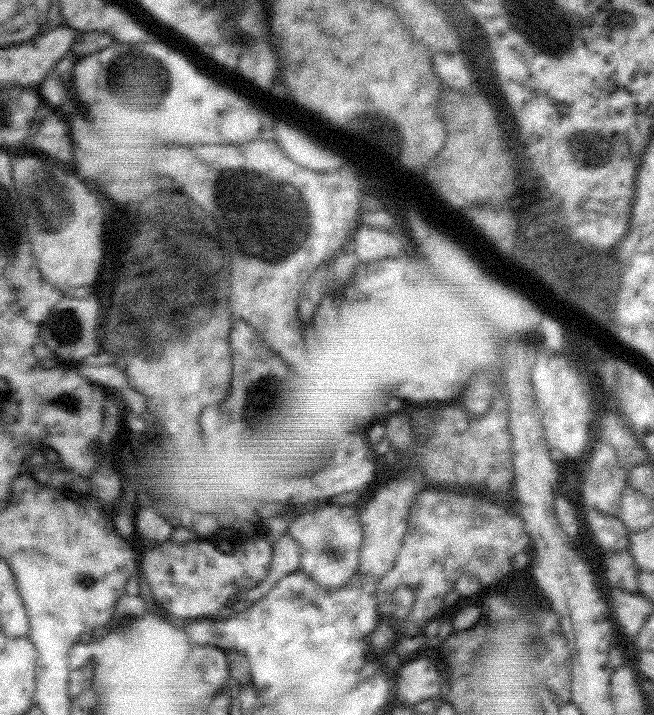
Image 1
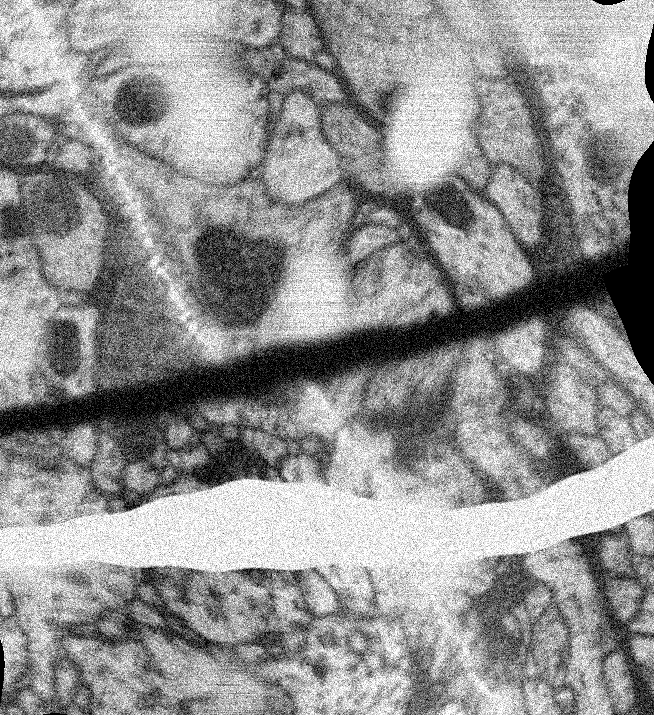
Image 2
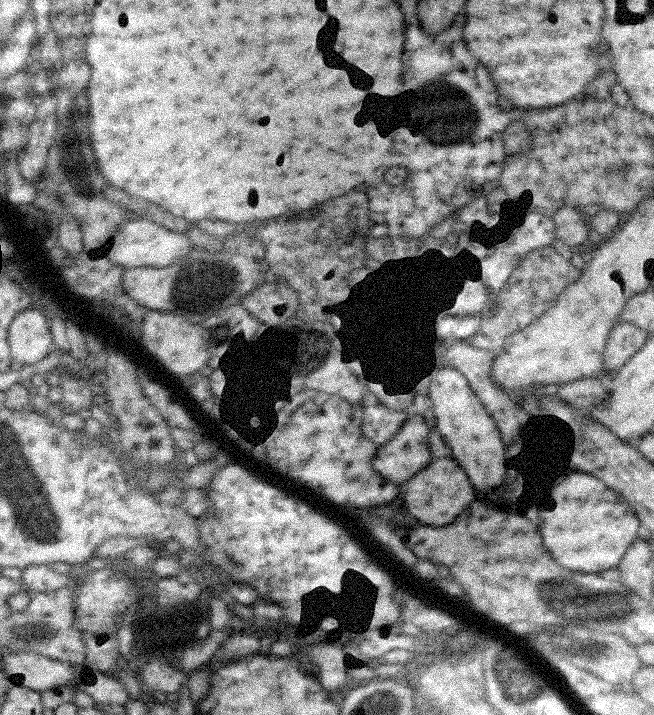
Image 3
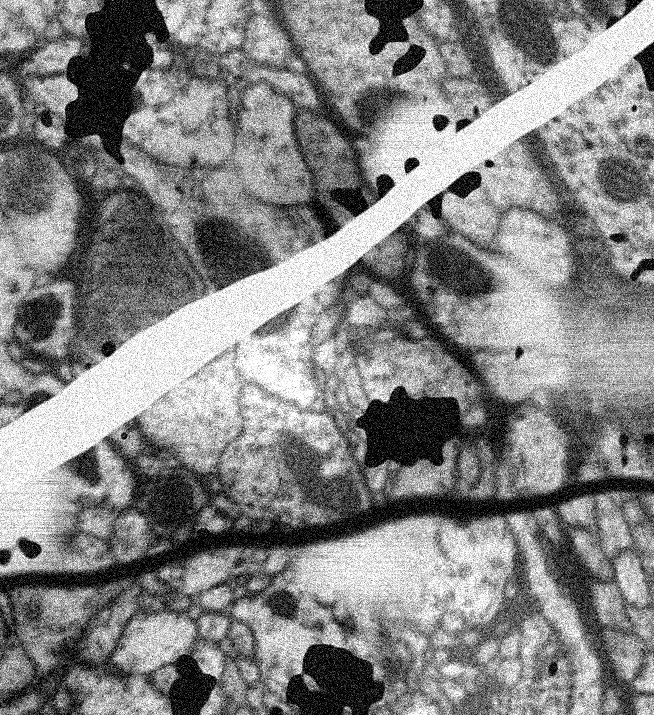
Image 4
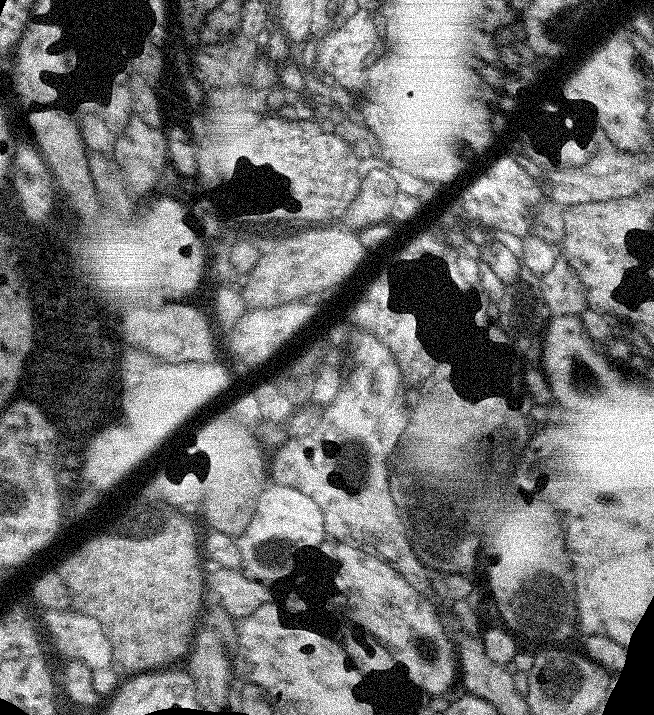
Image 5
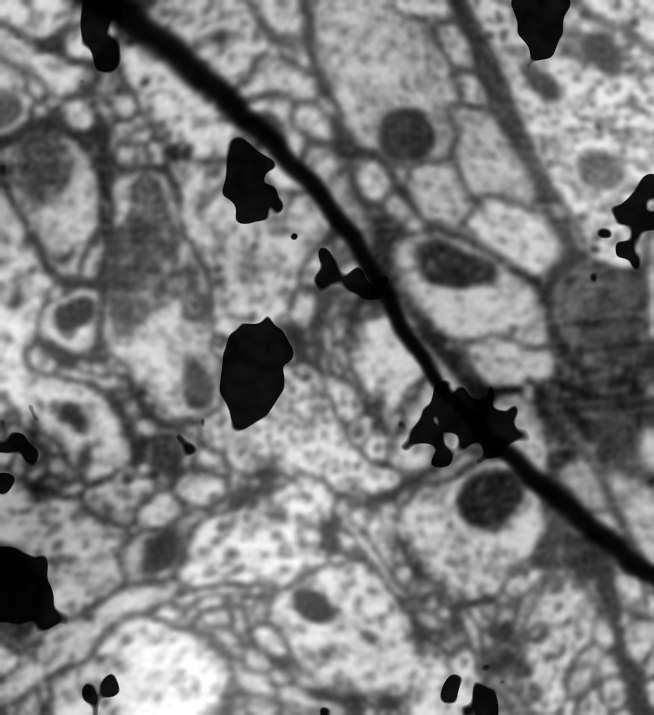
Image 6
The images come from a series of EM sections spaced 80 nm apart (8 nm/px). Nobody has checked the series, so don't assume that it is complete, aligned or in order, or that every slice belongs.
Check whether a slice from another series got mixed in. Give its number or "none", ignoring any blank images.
3

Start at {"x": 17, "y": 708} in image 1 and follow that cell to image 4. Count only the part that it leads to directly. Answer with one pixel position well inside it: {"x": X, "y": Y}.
{"x": 16, "y": 671}

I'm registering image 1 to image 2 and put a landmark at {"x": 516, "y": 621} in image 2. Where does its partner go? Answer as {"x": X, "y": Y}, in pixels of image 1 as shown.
{"x": 519, "y": 623}

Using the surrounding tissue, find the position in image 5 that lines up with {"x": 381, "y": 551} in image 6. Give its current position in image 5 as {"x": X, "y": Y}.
{"x": 383, "y": 177}

